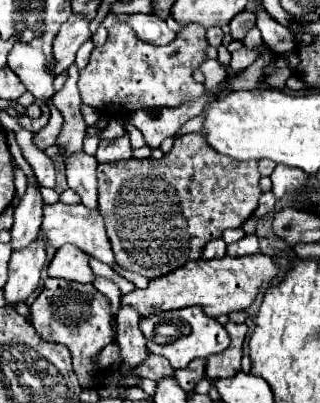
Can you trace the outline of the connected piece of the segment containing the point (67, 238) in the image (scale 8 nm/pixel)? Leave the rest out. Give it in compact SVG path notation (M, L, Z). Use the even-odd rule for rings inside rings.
M53 203L53 205L43 205L43 223L41 223L41 237L55 249L63 247L65 243L71 243L79 247L83 253L97 257L99 261L107 263L109 267L115 267L115 257L111 251L111 243L105 233L105 223L99 211L91 211L87 207L79 205L65 205L65 203Z

